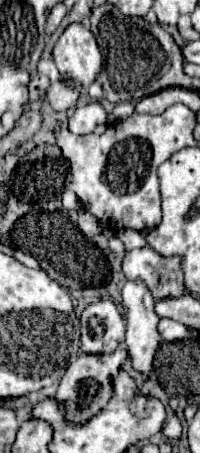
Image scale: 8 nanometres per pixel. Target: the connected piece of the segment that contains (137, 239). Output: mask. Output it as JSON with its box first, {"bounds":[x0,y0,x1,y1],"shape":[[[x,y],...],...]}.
{"bounds":[116,229,148,251],"shape":[[[120,229],[120,231],[116,231],[116,237],[118,237],[118,239],[124,243],[126,251],[134,251],[134,249],[148,247],[146,237],[144,237],[144,233],[140,233],[140,231],[132,231],[132,229]]]}

